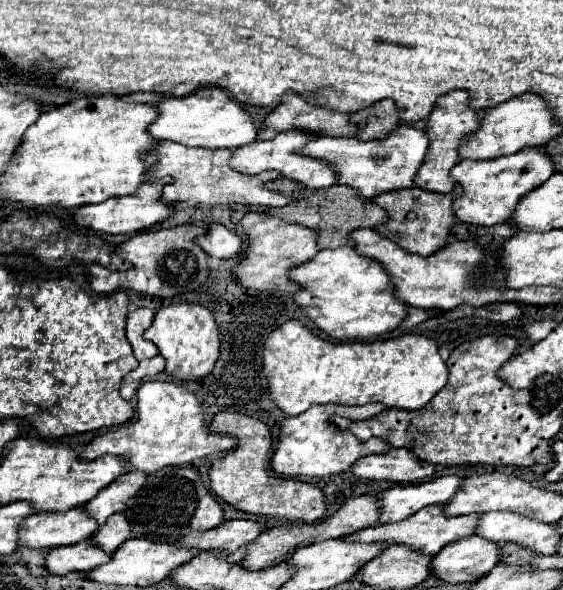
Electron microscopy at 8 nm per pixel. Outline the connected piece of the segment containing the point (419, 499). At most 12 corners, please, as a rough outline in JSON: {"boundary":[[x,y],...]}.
{"boundary":[[463,478],[381,492],[381,524],[405,520],[431,504],[447,504]]}

